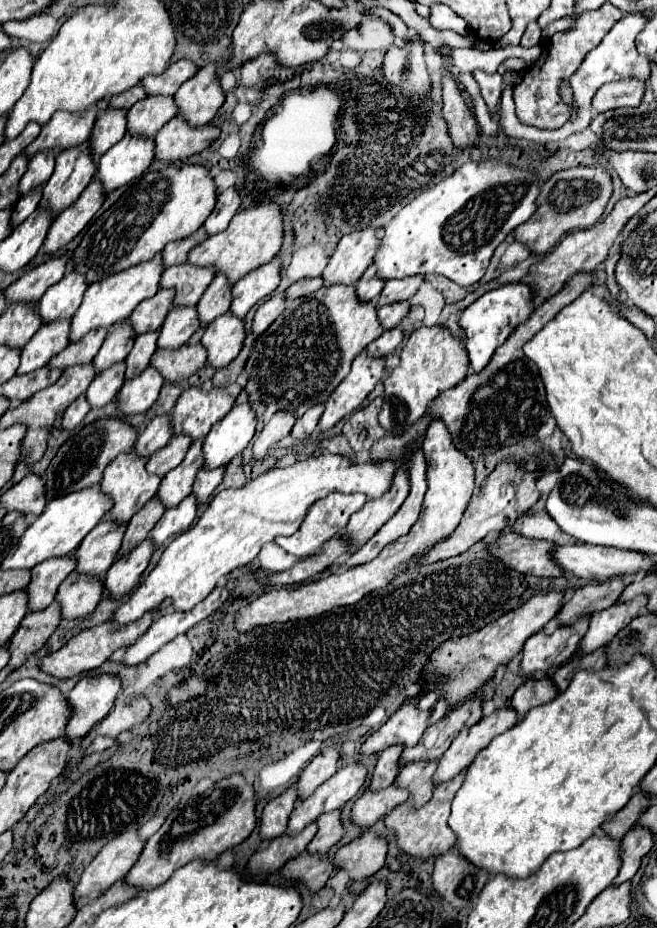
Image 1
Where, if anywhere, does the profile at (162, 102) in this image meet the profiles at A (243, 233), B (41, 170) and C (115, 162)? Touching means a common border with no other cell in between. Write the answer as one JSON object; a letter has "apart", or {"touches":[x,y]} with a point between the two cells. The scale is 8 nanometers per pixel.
{"A":"apart","B":"apart","C":{"touches":[140,134]}}

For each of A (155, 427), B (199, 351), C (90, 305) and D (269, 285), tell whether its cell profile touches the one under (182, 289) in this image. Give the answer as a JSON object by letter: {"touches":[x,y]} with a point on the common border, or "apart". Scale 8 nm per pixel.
{"A":"apart","B":"apart","C":{"touches":[160,277]},"D":"apart"}

